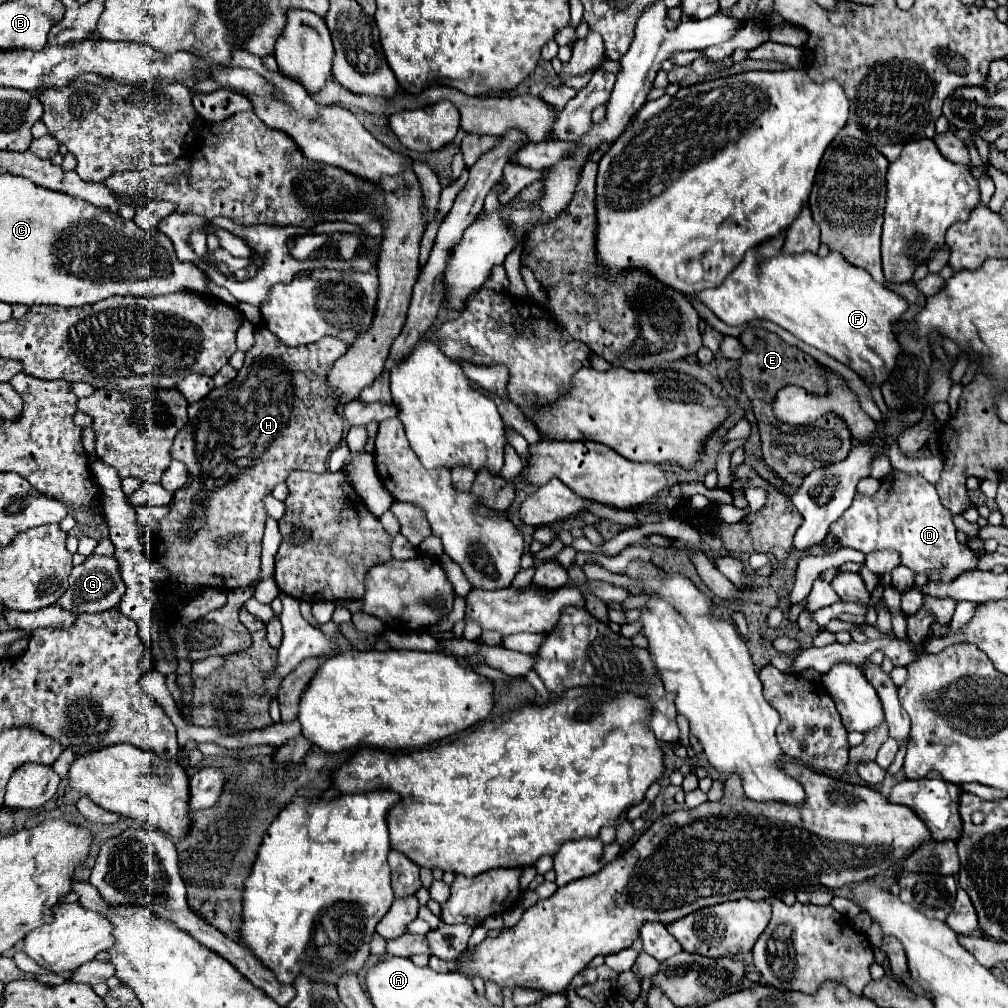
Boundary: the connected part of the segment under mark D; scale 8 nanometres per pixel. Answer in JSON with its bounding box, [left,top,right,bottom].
[831,470,977,583]

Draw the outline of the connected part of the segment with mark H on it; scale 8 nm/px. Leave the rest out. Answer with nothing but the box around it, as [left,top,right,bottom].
[157,326,347,608]

